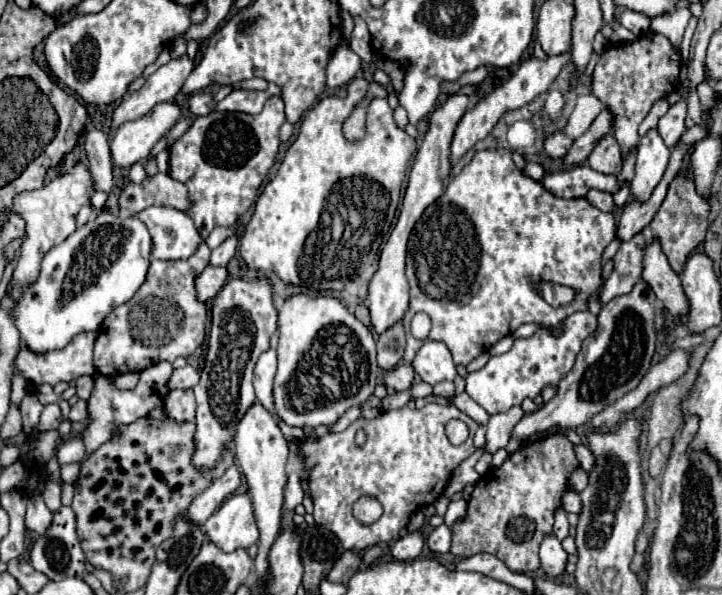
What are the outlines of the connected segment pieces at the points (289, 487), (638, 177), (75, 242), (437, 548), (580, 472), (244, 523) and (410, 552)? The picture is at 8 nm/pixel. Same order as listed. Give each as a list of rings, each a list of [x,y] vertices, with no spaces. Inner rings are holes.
[[[291,474],[285,484],[285,510],[293,510],[297,504],[303,502],[303,490],[301,490],[301,478],[299,474]],[[293,476],[293,480],[291,480]]]
[[[657,130],[647,132],[637,146],[635,178],[631,180],[631,194],[635,200],[649,200],[653,188],[659,184],[669,162],[669,148],[663,144]]]
[[[103,210],[97,218],[77,228],[63,244],[57,244],[47,252],[47,256],[41,262],[41,272],[35,284],[23,288],[19,300],[11,306],[15,326],[21,332],[21,338],[33,352],[47,352],[67,346],[67,342],[79,332],[97,330],[105,320],[105,316],[115,306],[127,302],[145,282],[149,260],[151,260],[151,234],[147,232],[147,226],[135,216],[119,218]]]
[[[441,524],[439,528],[435,528],[427,536],[427,546],[431,548],[431,552],[437,552],[437,554],[449,552],[449,546],[451,546],[451,530],[445,524]]]
[[[577,468],[577,470],[573,472],[573,476],[571,476],[571,482],[569,482],[569,484],[573,486],[573,490],[581,492],[581,490],[587,486],[587,472],[585,472],[583,468]]]
[[[247,494],[229,496],[203,524],[203,530],[207,538],[223,552],[253,546],[259,540],[259,530],[253,518],[251,498]]]
[[[413,530],[409,532],[407,536],[399,538],[395,542],[395,546],[391,548],[391,554],[395,560],[401,560],[401,562],[407,562],[407,560],[415,560],[421,550],[425,546],[425,538],[423,538],[423,532],[421,530]]]

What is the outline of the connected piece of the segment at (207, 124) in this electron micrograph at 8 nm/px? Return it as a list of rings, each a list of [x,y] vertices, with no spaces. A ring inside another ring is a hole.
[[[271,96],[255,116],[219,110],[197,116],[185,136],[169,148],[169,176],[187,186],[193,202],[187,214],[193,218],[203,238],[207,238],[215,226],[235,226],[239,216],[253,204],[261,182],[275,162],[279,150],[279,126],[283,120],[283,100]]]

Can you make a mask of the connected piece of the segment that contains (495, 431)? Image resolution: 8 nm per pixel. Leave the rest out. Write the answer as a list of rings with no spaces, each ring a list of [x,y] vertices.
[[[513,406],[509,412],[495,414],[491,416],[487,424],[485,450],[494,453],[501,448],[505,448],[510,441],[513,426],[525,416],[521,406]]]

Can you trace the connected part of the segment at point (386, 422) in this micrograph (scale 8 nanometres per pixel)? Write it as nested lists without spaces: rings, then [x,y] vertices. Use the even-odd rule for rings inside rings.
[[[433,402],[425,404],[421,410],[403,406],[399,410],[383,412],[381,418],[359,418],[343,432],[327,434],[317,442],[305,440],[301,450],[309,466],[315,522],[337,534],[343,548],[353,552],[363,552],[369,546],[397,540],[399,528],[409,522],[411,514],[433,504],[445,492],[451,472],[473,454],[473,434],[477,426],[475,420],[453,404],[439,406]],[[451,418],[459,418],[469,426],[469,440],[461,446],[453,446],[443,434],[443,424]],[[357,428],[363,428],[367,434],[363,446],[355,442]],[[361,496],[371,496],[383,506],[383,516],[371,526],[363,526],[353,518],[353,504]]]

